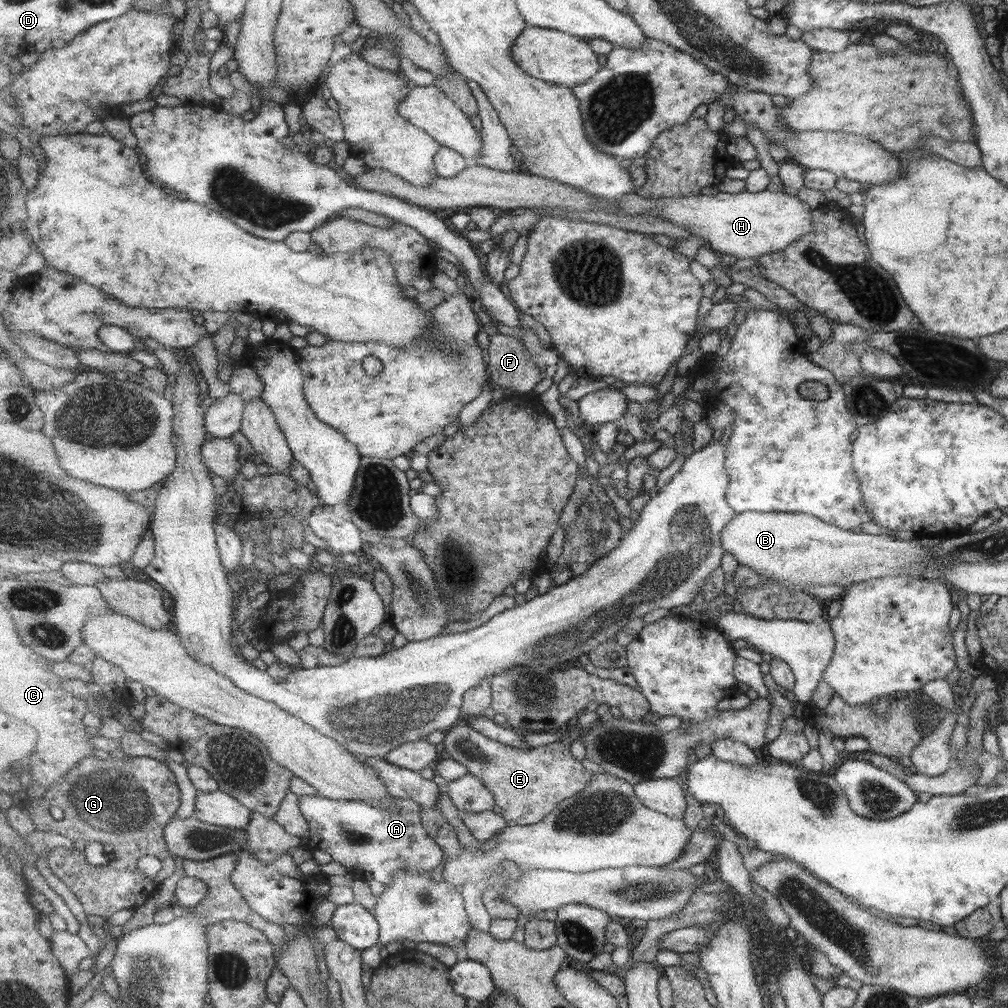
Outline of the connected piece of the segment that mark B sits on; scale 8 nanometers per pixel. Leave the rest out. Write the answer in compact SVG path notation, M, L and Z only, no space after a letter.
M747 511L735 515L721 533L721 542L724 544L724 549L734 556L739 564L763 574L767 581L805 587L813 585L845 585L847 587L847 585L880 577L895 576L898 570L904 570L912 564L924 564L930 560L928 548L922 546L916 538L903 541L889 535L856 533L837 528L836 525L827 524L816 516L803 513Z

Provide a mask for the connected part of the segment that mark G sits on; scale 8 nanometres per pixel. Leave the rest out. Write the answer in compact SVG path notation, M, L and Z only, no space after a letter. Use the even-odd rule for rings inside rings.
M89 755L79 765L72 768L61 783L55 783L46 790L41 799L35 802L28 801L25 810L33 819L36 830L61 834L72 841L74 848L56 848L47 856L51 870L78 896L83 903L88 915L101 916L103 919L111 918L115 912L125 909L139 908L149 898L158 892L164 880L171 878L177 871L175 858L167 849L164 830L176 818L181 808L181 790L175 782L175 774L167 768L165 763L151 757L131 757L129 760L116 759L115 757L102 759ZM57 807L63 811L64 818L55 820L49 808ZM98 842L106 849L104 854L108 858L105 866L93 866L85 858L85 846ZM147 856L157 856L163 861L163 870L159 876L145 876L137 868L137 860Z

